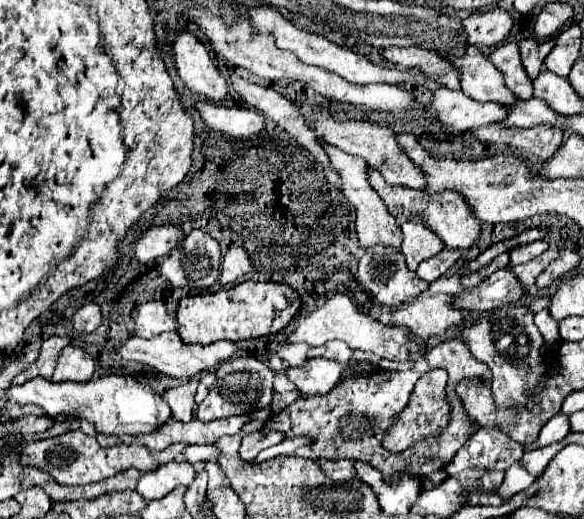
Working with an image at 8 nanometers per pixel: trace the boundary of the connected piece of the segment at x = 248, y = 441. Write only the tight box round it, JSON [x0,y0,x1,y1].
[239,432,281,461]

